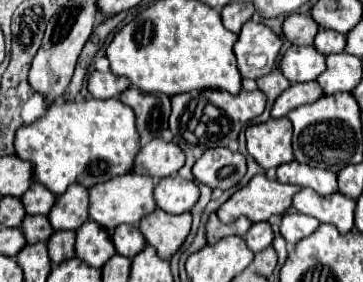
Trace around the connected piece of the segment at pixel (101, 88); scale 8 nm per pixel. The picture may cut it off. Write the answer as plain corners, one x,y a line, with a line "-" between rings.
93,71
89,75
89,81
87,81
87,89
95,99
119,97
127,87
129,87
127,77
117,77
111,71
107,71
107,73

